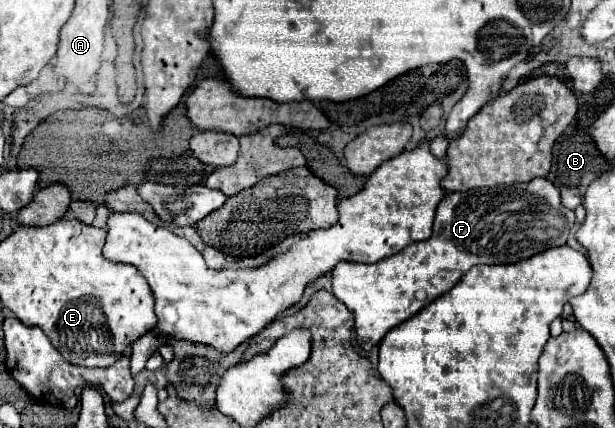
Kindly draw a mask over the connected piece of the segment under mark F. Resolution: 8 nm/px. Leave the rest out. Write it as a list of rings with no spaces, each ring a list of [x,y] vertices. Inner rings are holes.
[[[534,178],[532,182],[516,182],[508,186],[494,186],[488,188],[486,194],[482,194],[482,190],[466,194],[450,192],[438,204],[434,232],[428,240],[410,244],[402,252],[384,258],[376,264],[338,262],[332,270],[332,292],[354,314],[358,344],[364,350],[370,350],[386,336],[388,330],[406,322],[434,298],[448,292],[470,268],[480,264],[512,264],[532,258],[534,254],[544,252],[548,248],[564,246],[574,222],[574,212],[560,204],[560,190],[546,178]]]

